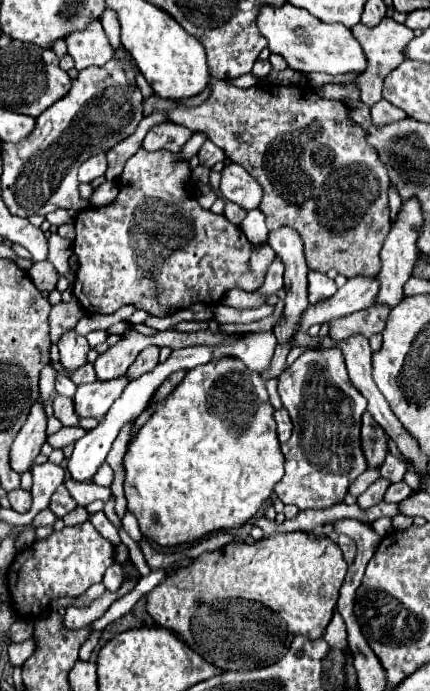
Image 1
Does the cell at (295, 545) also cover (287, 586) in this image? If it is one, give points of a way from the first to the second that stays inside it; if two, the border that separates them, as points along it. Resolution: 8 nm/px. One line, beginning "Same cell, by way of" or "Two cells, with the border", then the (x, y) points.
Same cell, by way of (296, 577)

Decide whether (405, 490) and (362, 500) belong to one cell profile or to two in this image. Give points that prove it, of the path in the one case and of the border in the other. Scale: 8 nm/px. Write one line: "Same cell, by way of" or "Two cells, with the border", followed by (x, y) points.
Two cells, with the border (384, 502), (383, 497), (385, 496), (385, 493), (387, 492), (387, 489), (389, 488), (390, 484)

